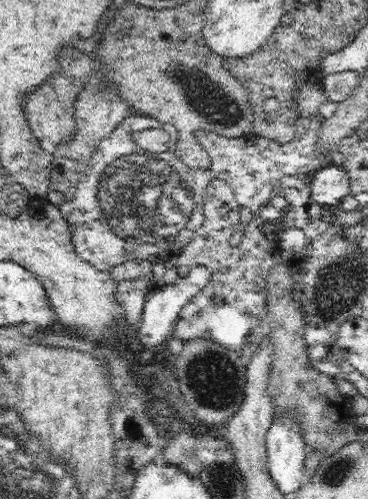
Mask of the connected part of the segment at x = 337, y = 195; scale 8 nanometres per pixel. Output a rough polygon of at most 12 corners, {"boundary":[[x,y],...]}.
{"boundary":[[327,164],[314,174],[314,201],[333,209],[351,192],[342,165]]}

